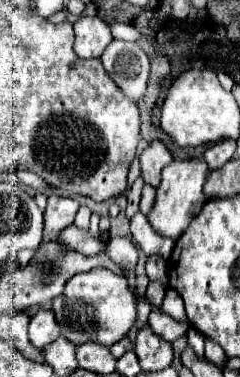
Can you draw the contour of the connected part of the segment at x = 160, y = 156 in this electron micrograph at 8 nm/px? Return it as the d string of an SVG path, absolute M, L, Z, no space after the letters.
M161 141L149 143L149 147L139 155L141 165L141 177L145 183L157 187L161 181L161 169L171 163L171 153Z

